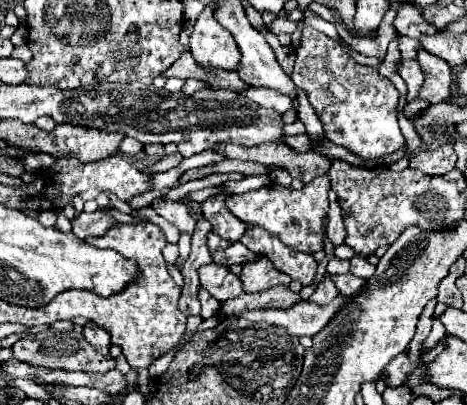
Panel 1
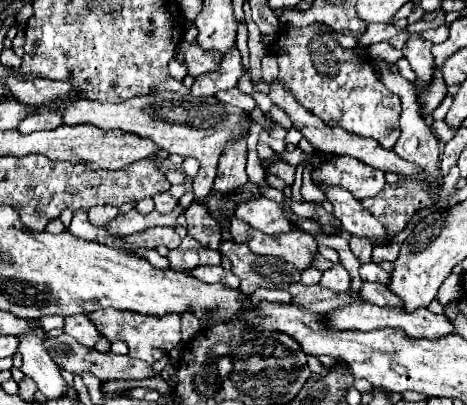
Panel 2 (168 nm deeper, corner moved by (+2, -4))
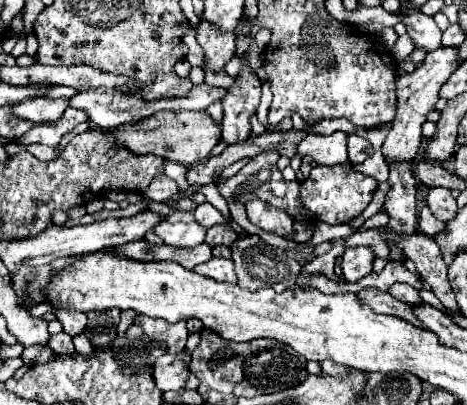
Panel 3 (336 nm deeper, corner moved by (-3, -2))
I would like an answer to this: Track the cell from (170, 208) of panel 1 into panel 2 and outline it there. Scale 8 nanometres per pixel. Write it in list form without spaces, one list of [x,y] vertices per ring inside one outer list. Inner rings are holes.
[[[160,192],[160,194],[152,196],[152,200],[154,200],[158,212],[170,212],[170,210],[174,210],[174,206],[178,204],[178,200],[176,200],[174,196],[170,196],[168,192]]]

